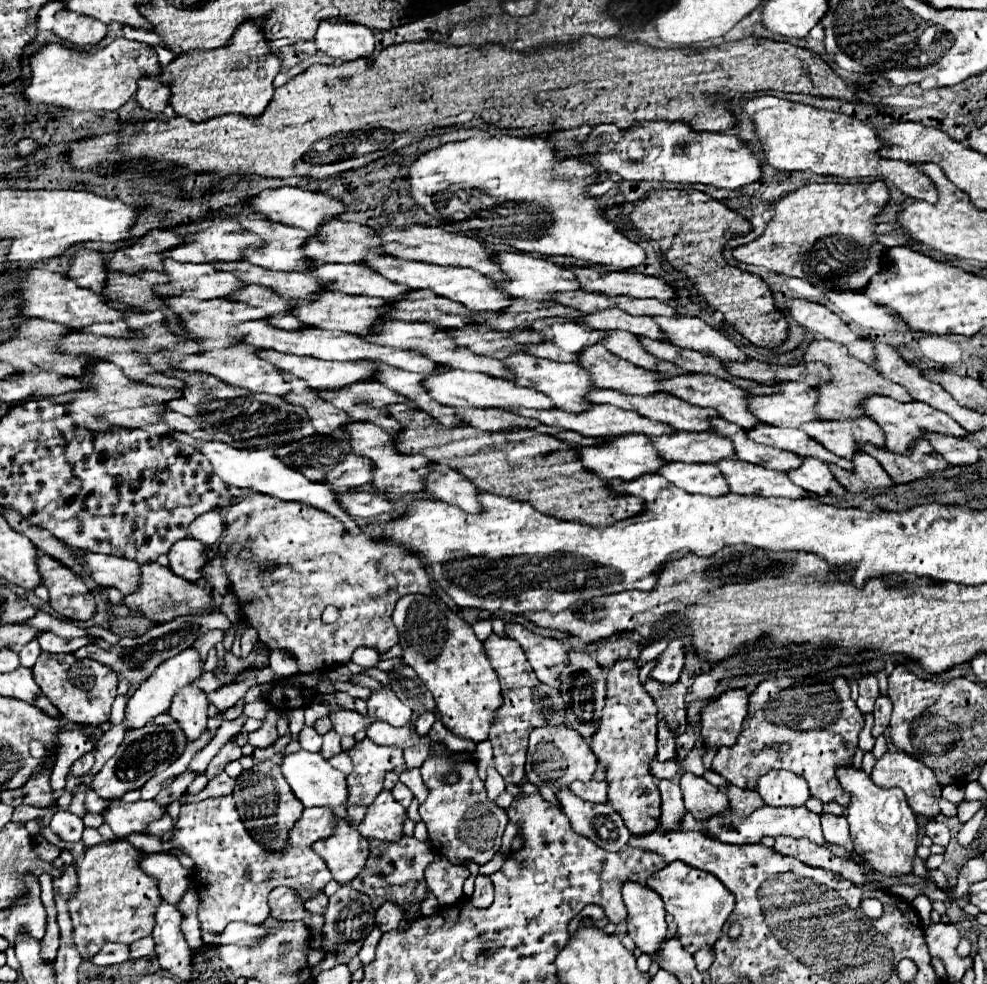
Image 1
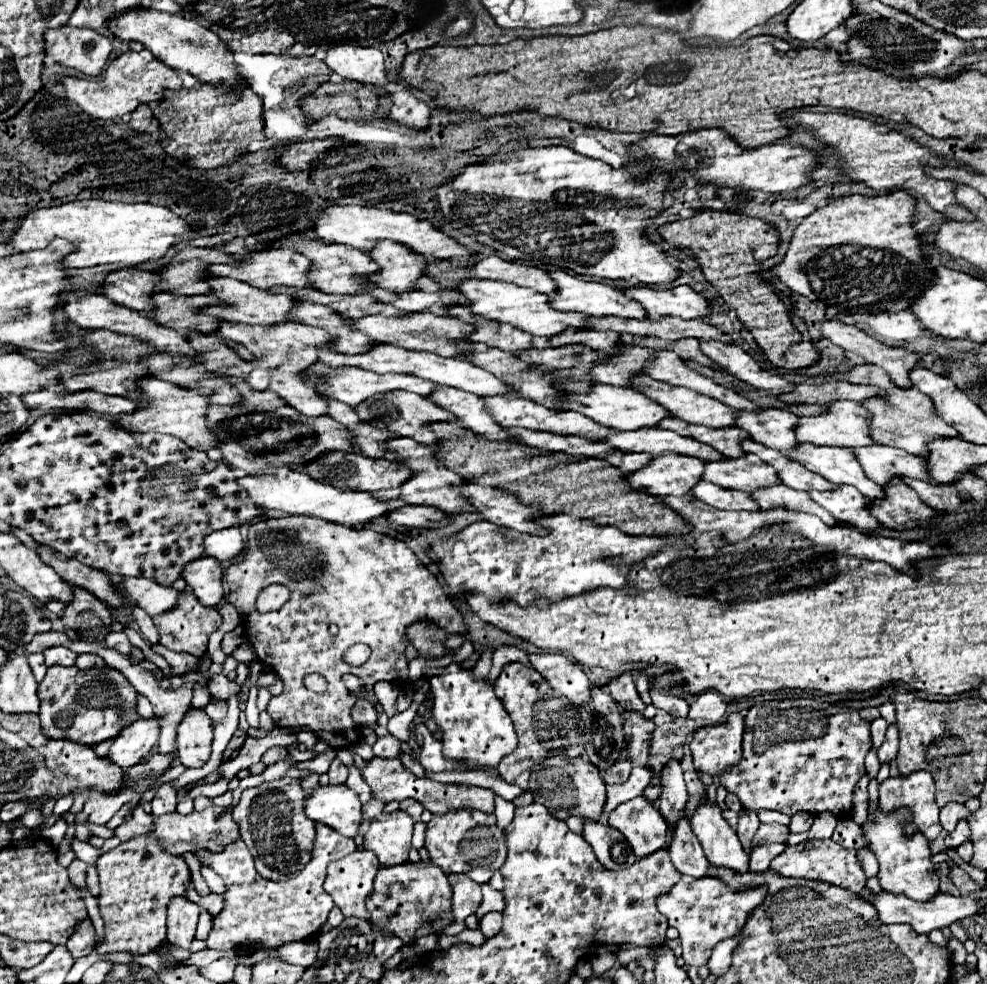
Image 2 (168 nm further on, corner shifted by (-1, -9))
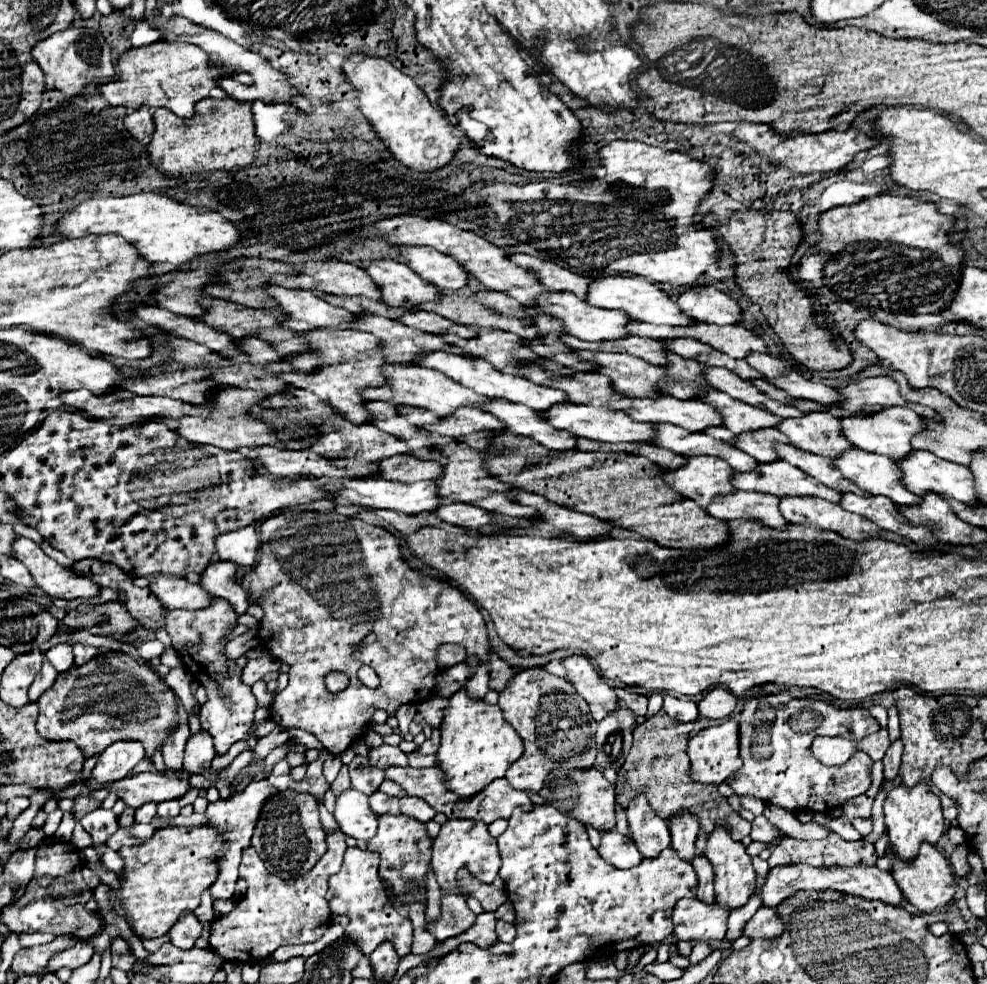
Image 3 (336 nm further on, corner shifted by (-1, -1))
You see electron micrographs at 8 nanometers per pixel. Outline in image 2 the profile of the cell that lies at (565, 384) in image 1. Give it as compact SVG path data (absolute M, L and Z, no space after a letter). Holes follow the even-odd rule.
M594 385L588 395L576 395L570 393L570 403L566 403L566 409L574 409L596 423L604 423L606 427L612 427L616 431L636 431L642 427L656 427L662 419L672 417L670 411L652 399L648 399L644 393L630 389L630 387L610 387L610 385Z

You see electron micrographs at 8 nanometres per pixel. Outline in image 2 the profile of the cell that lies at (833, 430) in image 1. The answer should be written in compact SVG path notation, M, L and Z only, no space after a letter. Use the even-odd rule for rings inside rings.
M874 445L874 447L858 447L854 449L854 453L858 455L858 461L862 463L866 475L882 487L886 487L892 479L902 477L936 483L930 479L926 459L910 455L906 451L898 451L886 445Z

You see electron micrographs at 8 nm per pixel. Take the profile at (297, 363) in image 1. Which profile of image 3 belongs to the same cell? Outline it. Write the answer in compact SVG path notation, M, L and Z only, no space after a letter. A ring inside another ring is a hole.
M386 363L386 367L382 367L382 371L386 371L386 375L390 375L390 387L366 387L366 391L362 391L362 395L366 395L366 399L378 399L378 401L390 401L390 403L398 403L398 405L422 407L422 409L434 411L434 415L438 415L438 417L446 417L462 405L472 407L472 405L478 405L478 403L488 399L488 397L478 395L472 389L462 387L460 383L448 379L440 371L426 369L420 365Z

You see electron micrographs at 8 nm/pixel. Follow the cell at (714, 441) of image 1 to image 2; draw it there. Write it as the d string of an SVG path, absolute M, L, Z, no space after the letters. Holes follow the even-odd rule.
M752 453L744 455L742 459L706 463L704 479L722 489L738 489L746 493L780 483L776 469Z

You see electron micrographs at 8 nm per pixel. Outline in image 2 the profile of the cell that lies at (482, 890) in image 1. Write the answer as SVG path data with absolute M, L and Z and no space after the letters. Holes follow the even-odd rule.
M488 913L484 915L484 919L480 921L480 931L490 939L496 937L502 929L502 913Z

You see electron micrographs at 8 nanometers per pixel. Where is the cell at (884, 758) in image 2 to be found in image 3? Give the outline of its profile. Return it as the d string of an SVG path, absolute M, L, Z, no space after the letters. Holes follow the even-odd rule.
M896 739L896 741L890 743L890 747L888 747L888 751L886 751L884 759L882 759L882 763L884 763L884 777L886 777L886 779L894 779L894 777L896 777L896 773L898 773L898 769L900 769L902 749L904 749L904 747L902 747L902 741L900 741L900 739Z

